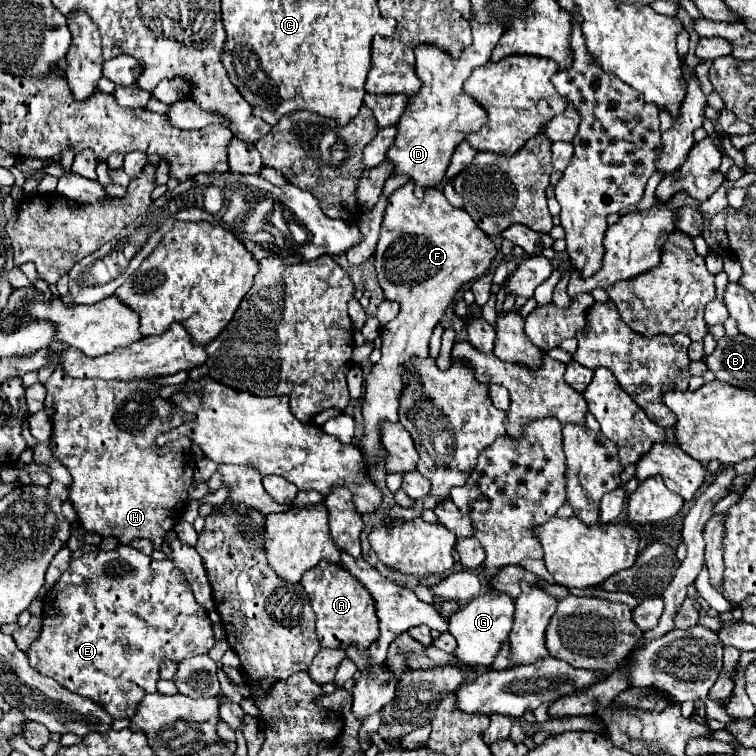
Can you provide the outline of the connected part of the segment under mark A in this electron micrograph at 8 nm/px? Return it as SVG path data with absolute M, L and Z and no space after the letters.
M321 560L315 568L309 568L303 574L301 586L311 598L313 612L317 616L317 636L321 640L321 646L325 648L347 648L347 644L355 644L357 648L367 650L371 642L379 636L379 618L375 614L375 600L355 580L355 576L349 576L349 570L343 568L343 564L333 564L327 560Z

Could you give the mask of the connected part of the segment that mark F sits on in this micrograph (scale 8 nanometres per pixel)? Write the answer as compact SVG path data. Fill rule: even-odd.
M409 180L389 196L375 250L375 268L385 298L399 302L401 310L395 320L383 326L383 356L373 364L371 374L365 376L365 436L359 448L367 466L385 460L387 456L383 446L379 446L379 422L395 422L399 418L399 392L403 390L405 372L403 364L413 356L429 354L431 332L453 304L461 284L483 276L497 256L491 238L481 232L463 208L453 208L441 190L425 188L423 198L417 198L413 190L415 184Z

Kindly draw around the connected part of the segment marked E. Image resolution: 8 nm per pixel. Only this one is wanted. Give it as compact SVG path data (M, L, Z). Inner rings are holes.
M117 546L115 550L111 552L103 552L103 550L97 550L97 552L89 552L89 554L83 554L75 560L71 560L69 564L69 570L63 572L63 576L59 578L59 582L51 588L51 592L47 594L45 602L43 602L43 628L41 628L41 634L39 638L29 646L27 650L27 658L29 658L29 664L31 668L35 668L39 674L43 676L49 676L53 680L57 680L63 688L83 696L83 698L89 698L93 700L95 704L99 704L105 712L109 712L109 716L113 720L117 718L131 718L135 714L135 708L139 706L141 698L145 694L151 694L151 692L157 692L157 680L159 680L159 664L163 660L175 660L175 662L181 662L183 658L191 658L191 656L199 656L199 654L207 654L215 644L215 636L213 636L213 628L211 628L211 620L207 618L205 610L197 604L197 600L193 598L193 592L191 592L191 586L189 582L185 580L183 572L179 568L175 568L175 564L171 560L153 560L151 556L145 556L141 554L139 550L131 548L131 546Z

